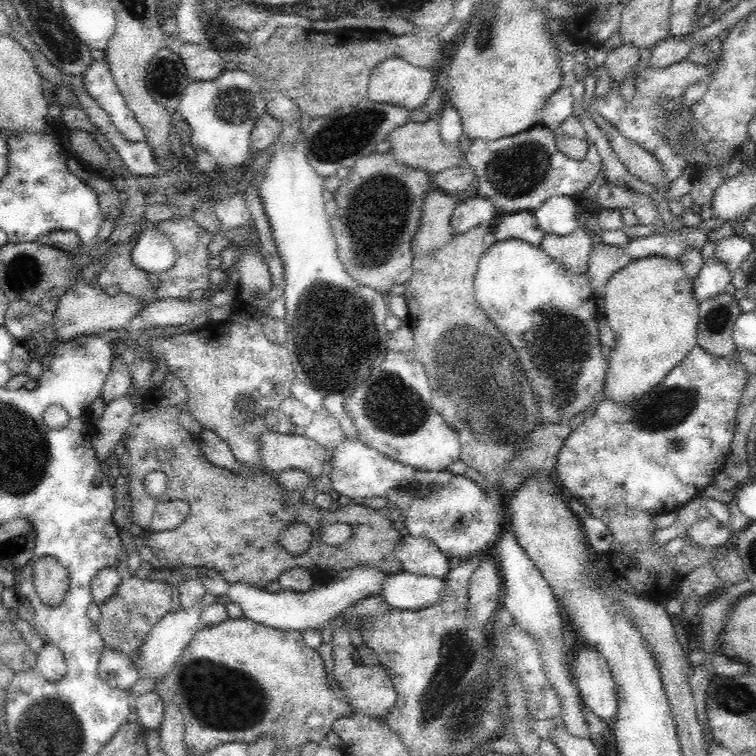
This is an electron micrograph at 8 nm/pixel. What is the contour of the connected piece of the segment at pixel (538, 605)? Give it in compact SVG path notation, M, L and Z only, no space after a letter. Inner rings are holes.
M510 528L503 530L498 541L493 544L492 552L498 556L499 571L504 578L502 606L512 615L515 624L520 625L538 643L540 659L542 659L544 671L548 675L548 681L560 695L560 703L562 703L560 719L564 723L565 729L578 738L590 738L588 723L582 715L583 700L579 688L572 682L570 669L568 669L568 662L572 662L572 658L568 658L564 638L562 638L562 618L558 614L559 601L554 597L551 586L548 586L532 559L515 540Z

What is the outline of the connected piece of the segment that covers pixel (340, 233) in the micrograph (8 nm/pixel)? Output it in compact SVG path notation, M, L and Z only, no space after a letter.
M392 151L385 152L384 154L374 152L370 153L368 156L363 156L359 161L356 161L354 166L349 168L349 173L340 181L341 185L333 192L334 199L337 202L337 209L335 210L335 216L330 219L330 226L334 233L334 239L336 239L337 256L342 262L344 269L348 271L348 274L352 276L352 279L356 280L359 285L370 287L378 293L387 294L392 286L396 286L396 284L406 284L412 276L413 252L411 244L412 239L420 226L422 204L424 204L424 197L428 193L428 184L430 182L428 174L426 174L424 169L401 165L392 156Z

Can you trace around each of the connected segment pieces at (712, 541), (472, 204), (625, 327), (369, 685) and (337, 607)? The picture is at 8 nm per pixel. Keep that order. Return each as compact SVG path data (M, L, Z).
M711 515L708 518L699 519L696 524L692 524L687 529L685 536L689 542L704 546L706 548L716 548L730 543L733 539L731 528L718 523L718 520Z
M480 196L470 197L458 202L458 206L452 212L450 222L454 234L459 235L468 232L471 228L488 225L496 215L492 199Z
M648 256L647 258L640 258L631 260L631 262L624 266L624 268L620 268L620 270L616 270L612 276L610 276L610 280L608 280L607 285L604 288L605 293L603 294L603 298L605 300L605 308L603 311L604 317L607 319L608 324L611 326L614 338L616 338L616 344L614 348L610 352L610 357L607 360L607 372L605 376L605 396L608 399L616 402L616 403L628 403L629 400L639 399L640 397L647 394L653 390L655 386L658 386L668 374L670 374L673 368L676 368L688 353L697 345L697 336L698 336L698 325L699 325L699 302L696 297L694 297L694 287L692 286L693 278L688 276L684 269L682 268L682 264L680 264L679 260L668 259L662 256Z
M342 619L336 620L333 624L332 657L333 657L333 674L335 682L344 691L344 699L350 703L352 711L361 715L370 717L385 716L394 706L396 689L388 678L388 671L384 666L356 664L354 658L355 645L350 641L348 627L342 623Z
M356 566L337 572L338 578L332 578L328 584L314 586L308 592L267 592L244 582L229 586L228 598L243 611L243 616L252 621L280 630L316 630L322 628L330 618L337 618L342 612L368 596L378 595L384 590L384 583L392 576L375 566Z

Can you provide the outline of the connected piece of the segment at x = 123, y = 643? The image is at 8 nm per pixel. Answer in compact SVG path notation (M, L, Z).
M135 574L121 579L118 590L106 603L99 606L101 615L94 623L101 634L105 648L116 648L122 652L139 652L146 635L167 612L172 604L172 585L166 581L140 579Z

